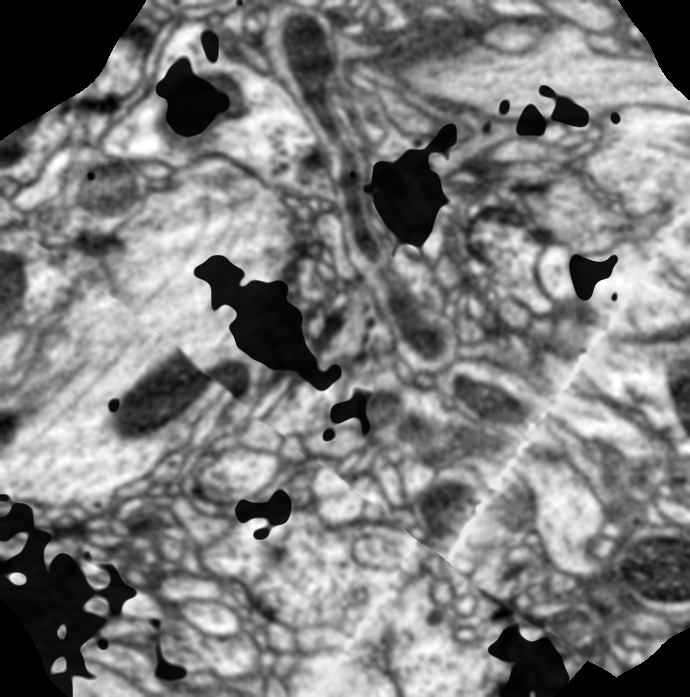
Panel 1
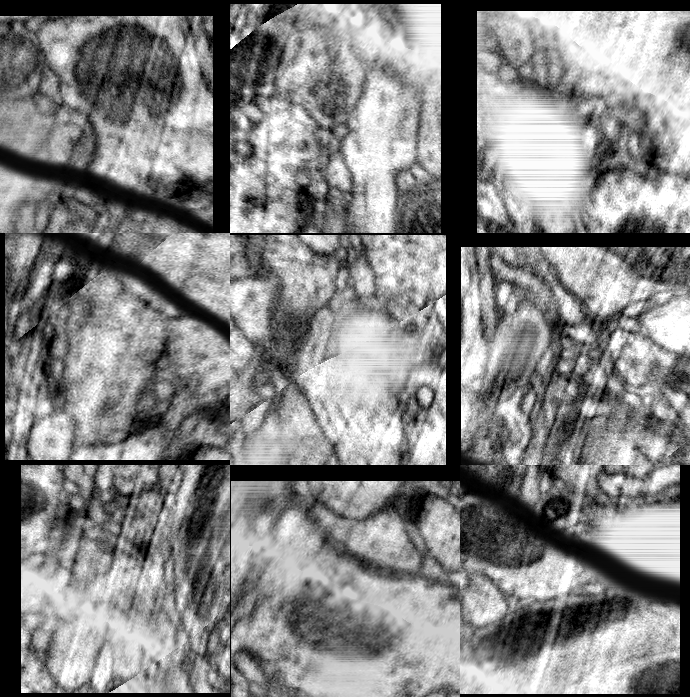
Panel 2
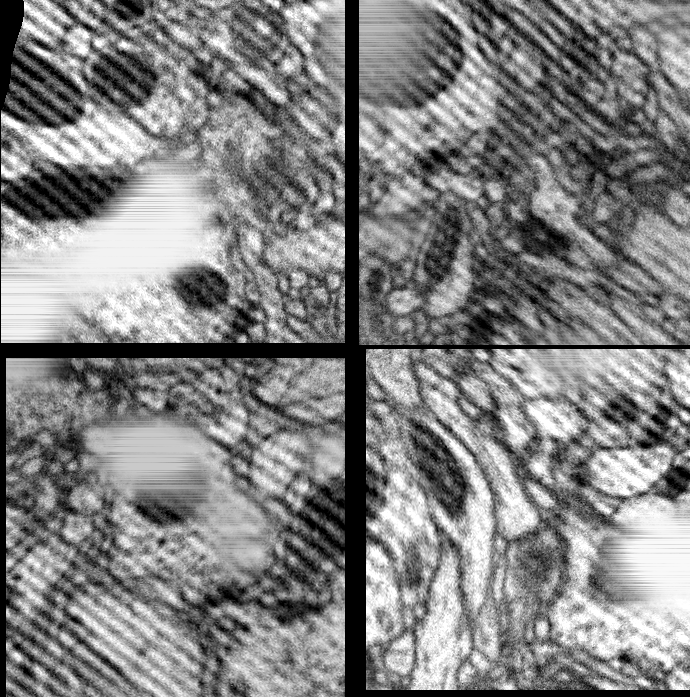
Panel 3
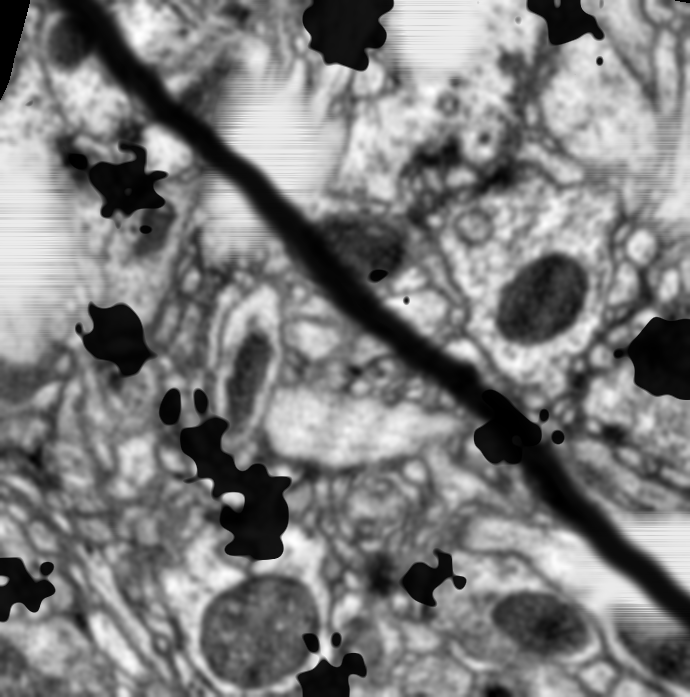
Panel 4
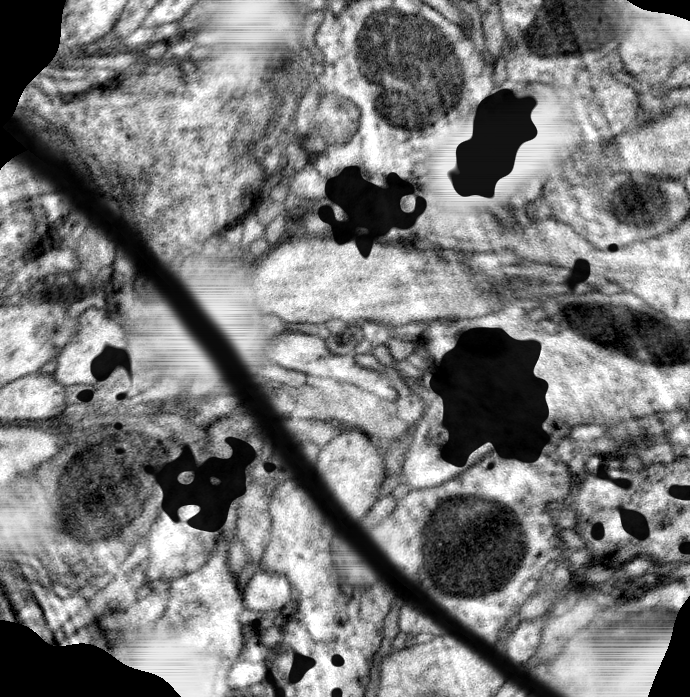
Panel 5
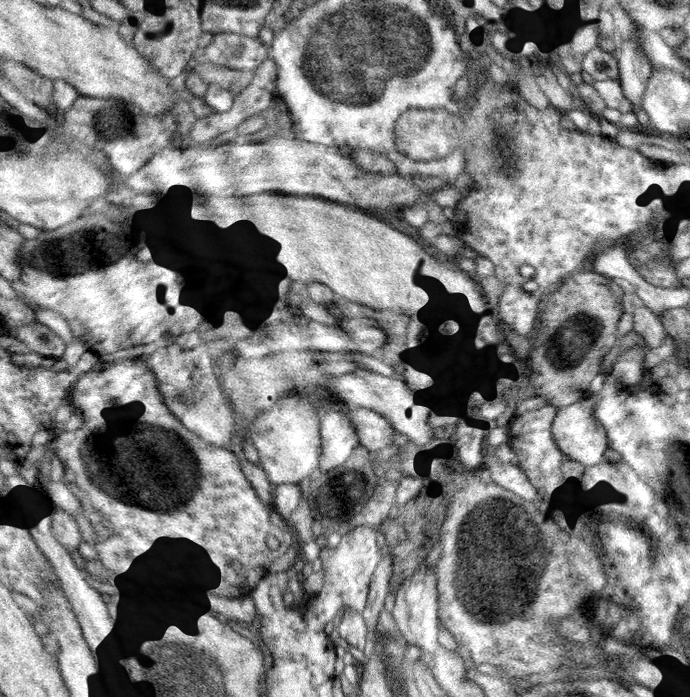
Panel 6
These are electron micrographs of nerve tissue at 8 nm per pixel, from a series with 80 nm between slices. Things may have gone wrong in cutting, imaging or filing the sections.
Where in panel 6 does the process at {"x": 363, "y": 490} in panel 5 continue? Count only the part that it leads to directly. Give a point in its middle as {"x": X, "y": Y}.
{"x": 289, "y": 442}

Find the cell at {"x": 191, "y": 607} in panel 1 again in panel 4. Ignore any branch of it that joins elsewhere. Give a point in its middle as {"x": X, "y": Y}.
{"x": 641, "y": 247}

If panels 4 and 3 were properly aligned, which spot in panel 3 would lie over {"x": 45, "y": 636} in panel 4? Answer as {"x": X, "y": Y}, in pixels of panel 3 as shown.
{"x": 601, "y": 4}

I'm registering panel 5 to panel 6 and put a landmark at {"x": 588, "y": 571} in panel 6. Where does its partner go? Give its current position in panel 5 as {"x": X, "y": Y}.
{"x": 15, "y": 480}

